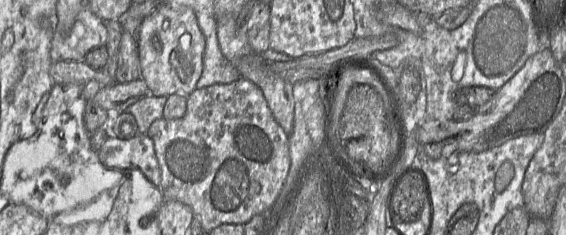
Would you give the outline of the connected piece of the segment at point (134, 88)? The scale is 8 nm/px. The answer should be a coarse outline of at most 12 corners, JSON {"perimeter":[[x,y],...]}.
{"perimeter":[[142,79],[99,89],[92,101],[108,113],[151,95]]}

